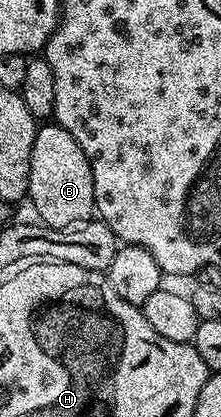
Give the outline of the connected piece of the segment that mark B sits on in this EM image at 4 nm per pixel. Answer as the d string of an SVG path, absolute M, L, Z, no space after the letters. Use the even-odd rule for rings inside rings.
M57 123L39 124L38 133L34 136L28 171L28 201L34 204L34 209L38 212L37 220L51 229L66 229L69 225L80 225L95 216L92 167L84 151L80 151L80 143L76 143L76 139L72 139L72 135L68 135L68 131L64 131L64 127Z

